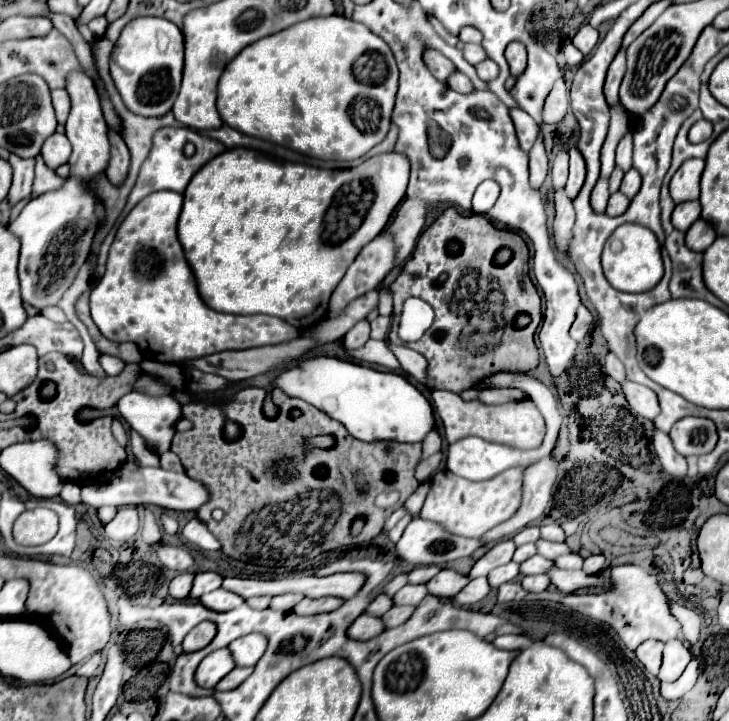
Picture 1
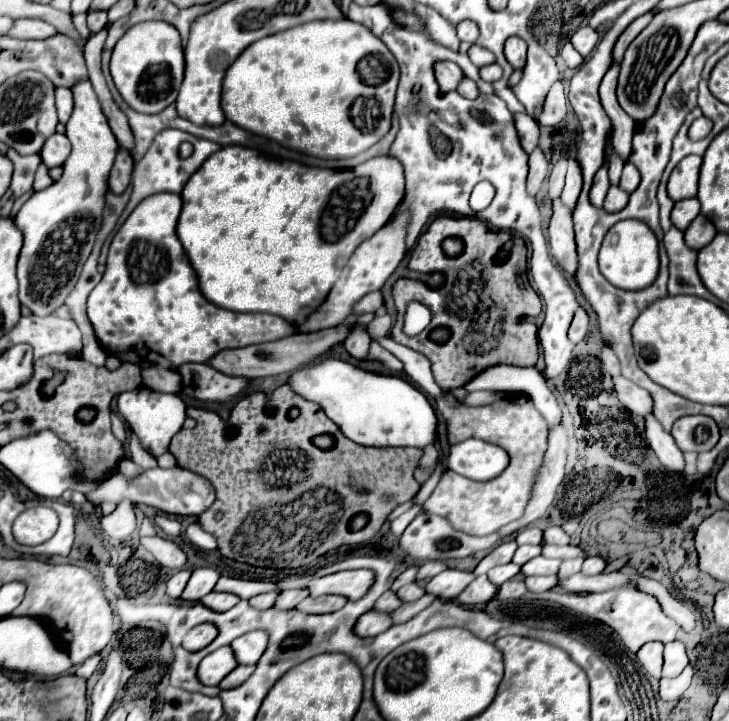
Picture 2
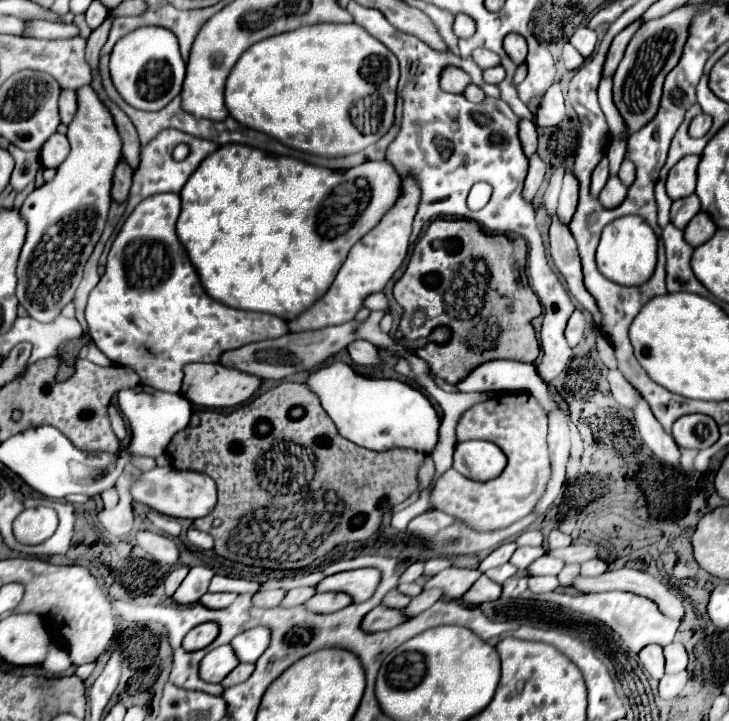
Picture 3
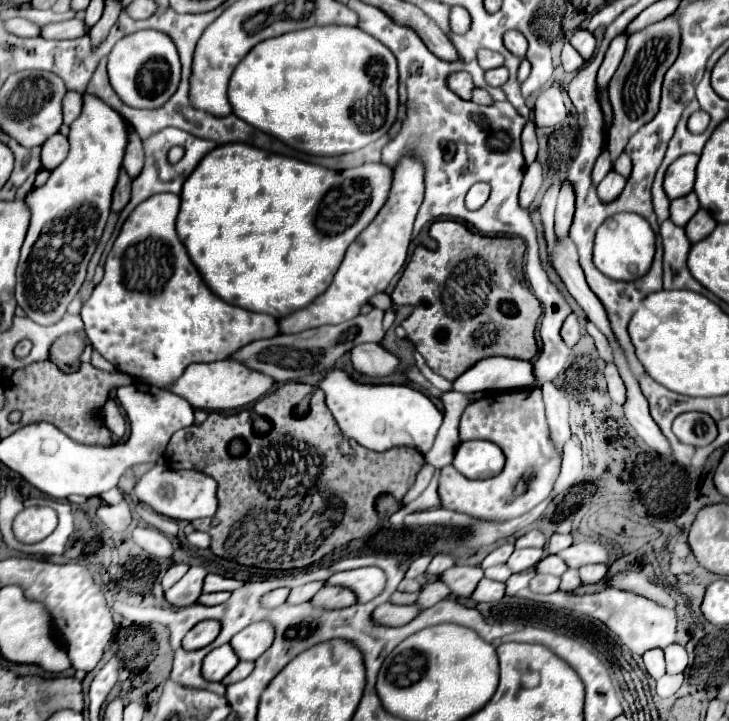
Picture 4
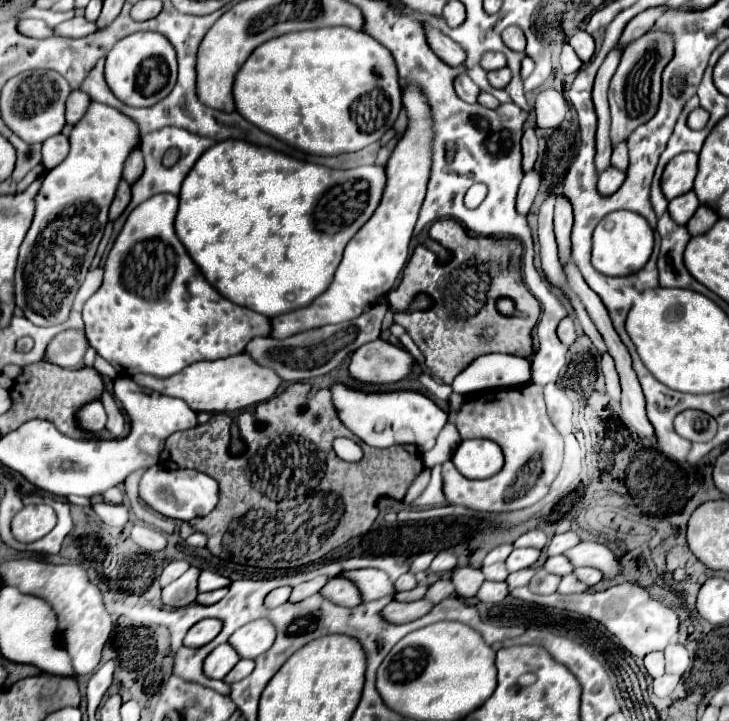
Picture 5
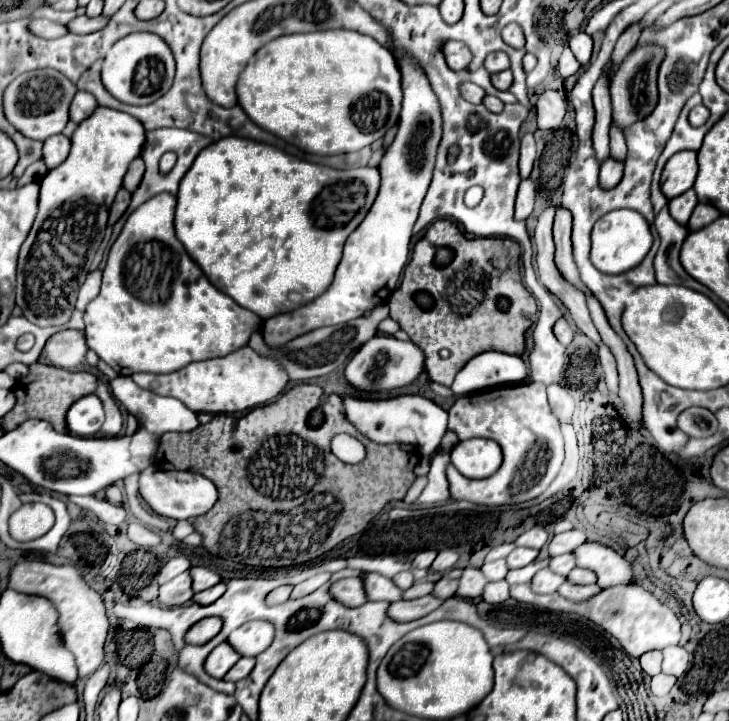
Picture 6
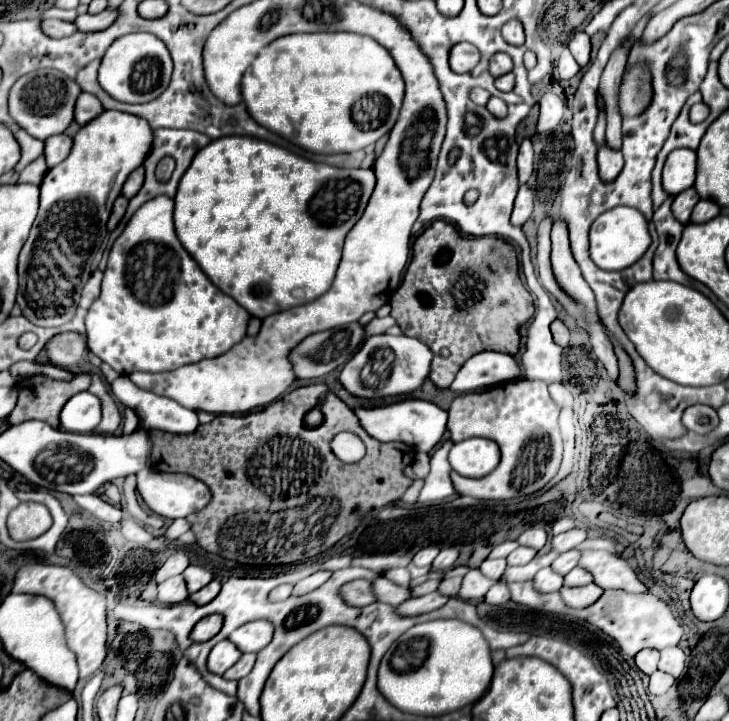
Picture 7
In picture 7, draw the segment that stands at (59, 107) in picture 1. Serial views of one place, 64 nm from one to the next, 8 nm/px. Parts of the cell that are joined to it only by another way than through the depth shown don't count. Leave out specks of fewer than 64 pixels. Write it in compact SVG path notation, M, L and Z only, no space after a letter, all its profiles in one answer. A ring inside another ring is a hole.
M82 92L76 100L76 106L74 106L74 120L84 126L86 122L90 122L92 118L96 118L100 112L102 112L102 104L100 100L94 96L94 94L88 94L88 92Z

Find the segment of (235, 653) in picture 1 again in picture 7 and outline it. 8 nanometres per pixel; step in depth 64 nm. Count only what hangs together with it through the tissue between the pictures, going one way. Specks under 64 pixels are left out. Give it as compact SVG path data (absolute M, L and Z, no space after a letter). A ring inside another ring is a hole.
M256 620L256 622L248 622L240 628L236 628L228 640L244 654L248 652L260 652L262 648L266 648L272 640L274 634L274 626L268 620Z

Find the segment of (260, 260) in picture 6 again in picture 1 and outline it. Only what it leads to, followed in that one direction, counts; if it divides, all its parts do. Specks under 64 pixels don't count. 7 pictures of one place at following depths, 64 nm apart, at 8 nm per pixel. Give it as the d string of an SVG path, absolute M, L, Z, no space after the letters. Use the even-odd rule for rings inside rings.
M248 148L222 152L190 180L178 218L178 240L196 276L204 304L216 312L268 314L296 328L312 328L326 318L330 296L360 250L384 230L392 210L406 194L408 178L410 162L400 152L378 154L350 170L276 164L258 158Z

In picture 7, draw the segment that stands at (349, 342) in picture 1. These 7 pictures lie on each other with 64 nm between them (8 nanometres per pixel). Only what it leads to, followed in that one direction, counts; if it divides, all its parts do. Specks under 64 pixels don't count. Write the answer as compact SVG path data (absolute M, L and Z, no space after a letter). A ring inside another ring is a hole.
M370 336L362 348L352 356L352 360L344 366L340 374L340 382L344 388L360 398L384 398L398 396L416 390L430 372L432 352L416 338L408 336Z

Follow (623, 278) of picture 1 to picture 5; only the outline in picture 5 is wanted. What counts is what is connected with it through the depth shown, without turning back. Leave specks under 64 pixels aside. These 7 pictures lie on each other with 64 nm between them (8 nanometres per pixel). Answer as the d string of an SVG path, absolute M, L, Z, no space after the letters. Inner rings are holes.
M616 210L600 220L594 230L594 248L592 248L592 264L596 270L608 276L630 276L640 272L654 248L654 232L648 222L630 210Z

